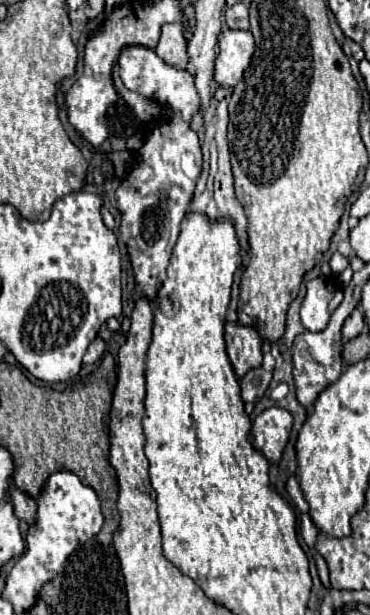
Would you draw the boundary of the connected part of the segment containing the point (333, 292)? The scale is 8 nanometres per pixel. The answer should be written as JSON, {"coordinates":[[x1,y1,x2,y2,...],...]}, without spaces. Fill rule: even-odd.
{"coordinates":[[310,279,306,283,306,297,300,307,302,325,308,331,324,331,332,313,342,301,342,285,334,279]]}

